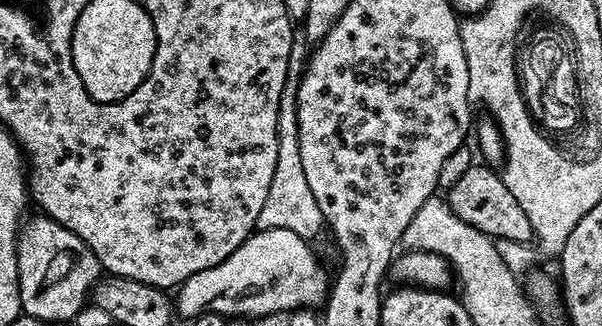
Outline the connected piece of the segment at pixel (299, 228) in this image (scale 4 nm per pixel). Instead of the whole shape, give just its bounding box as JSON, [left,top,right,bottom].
[257,40,324,240]

